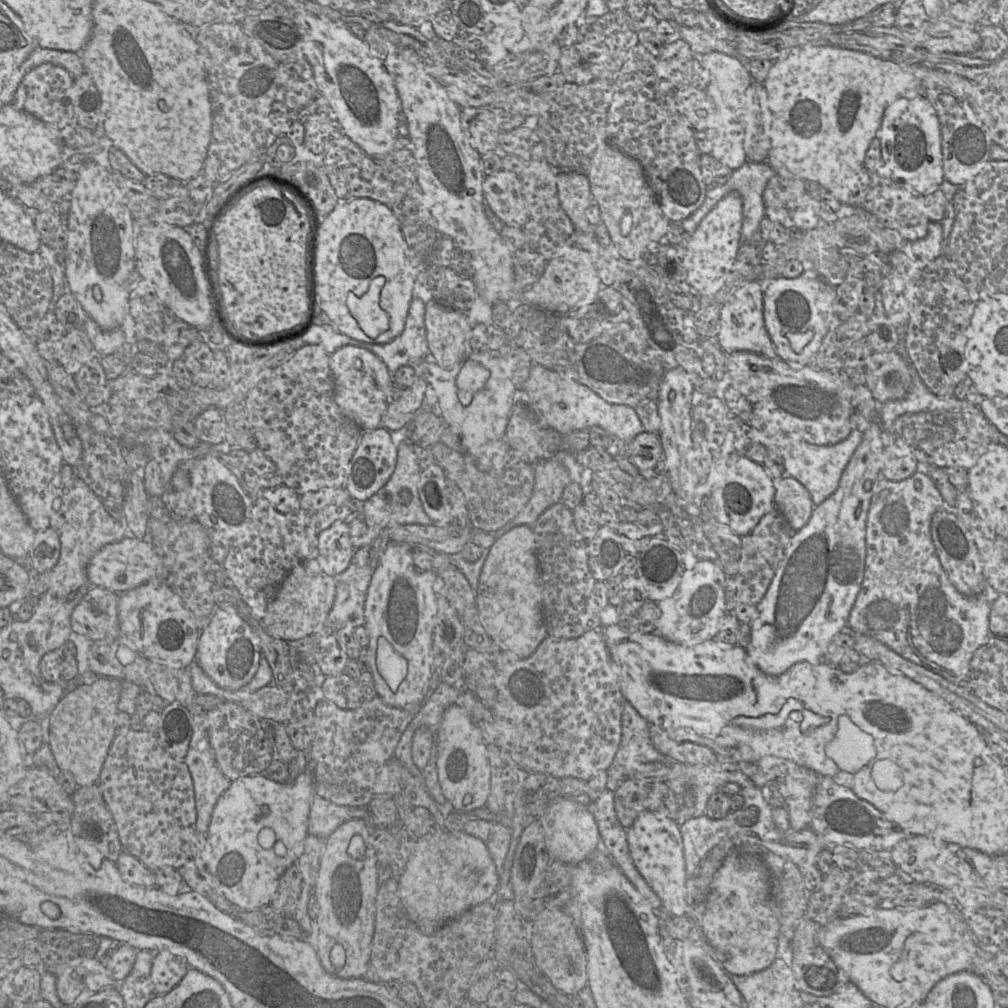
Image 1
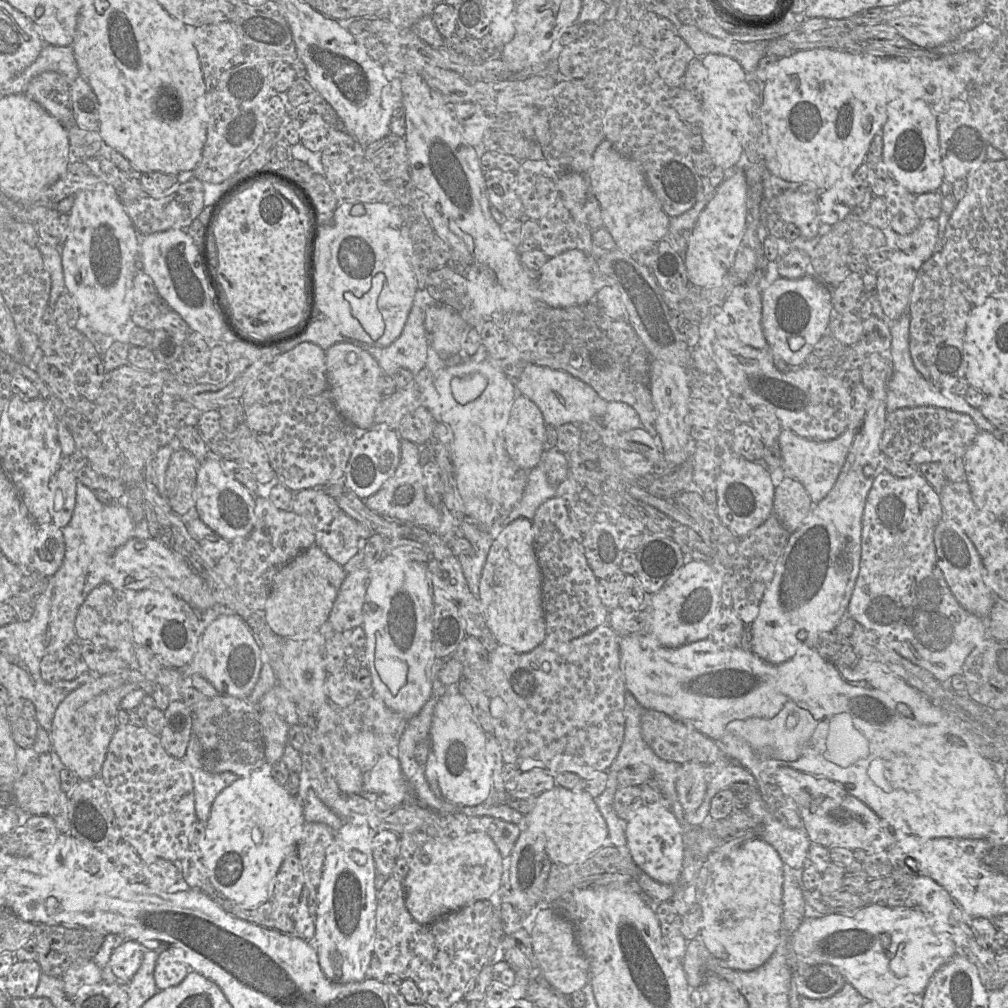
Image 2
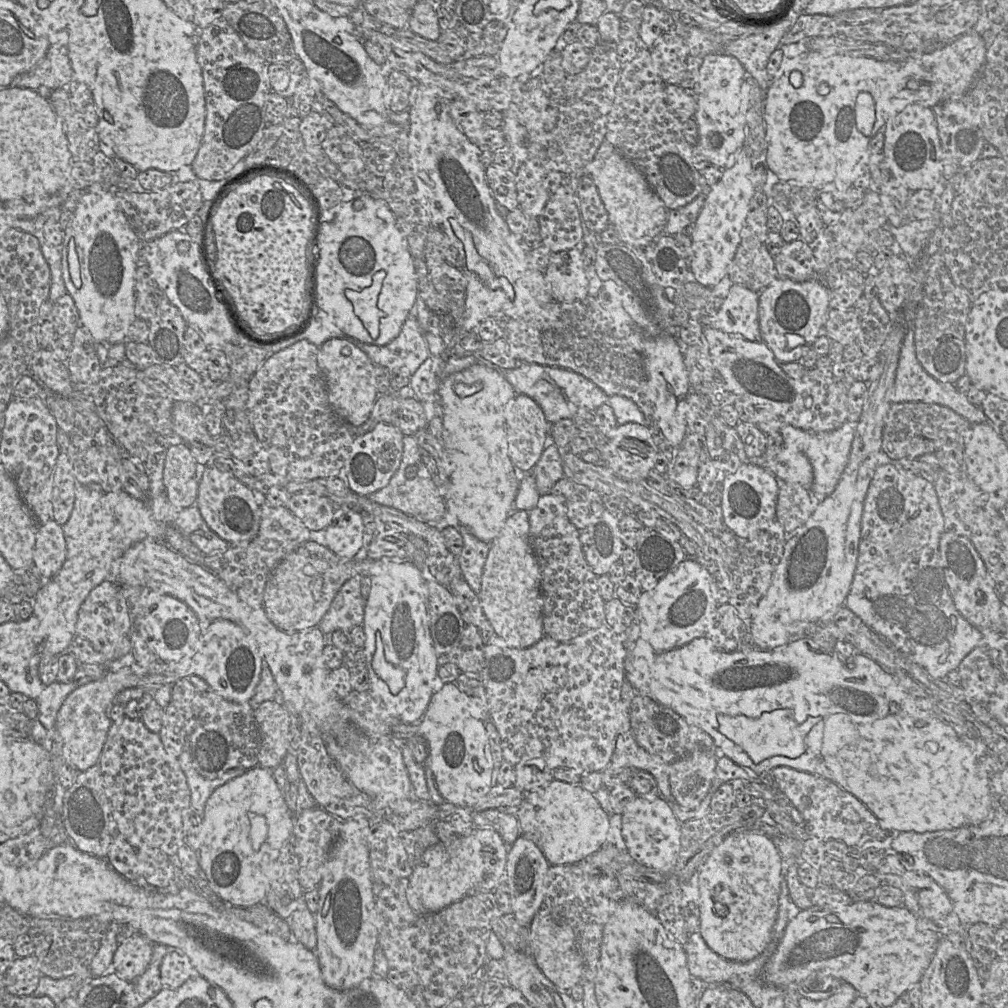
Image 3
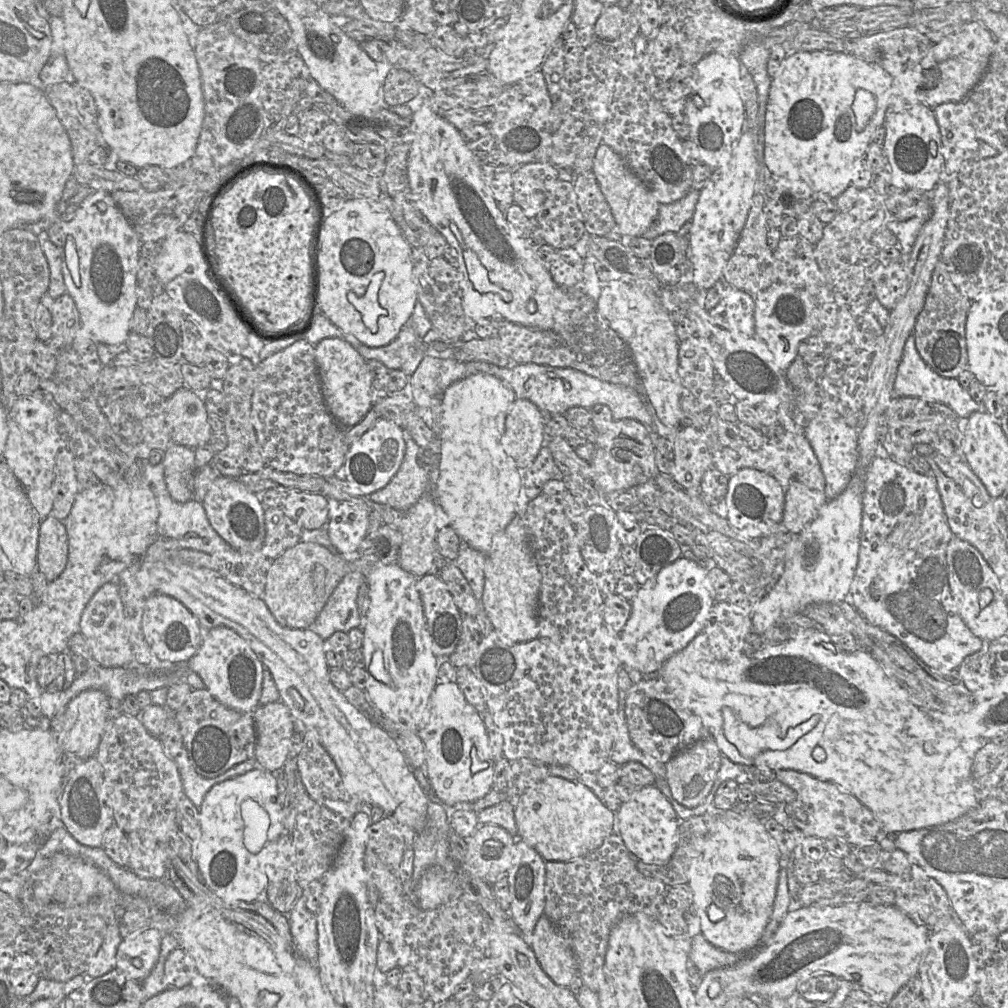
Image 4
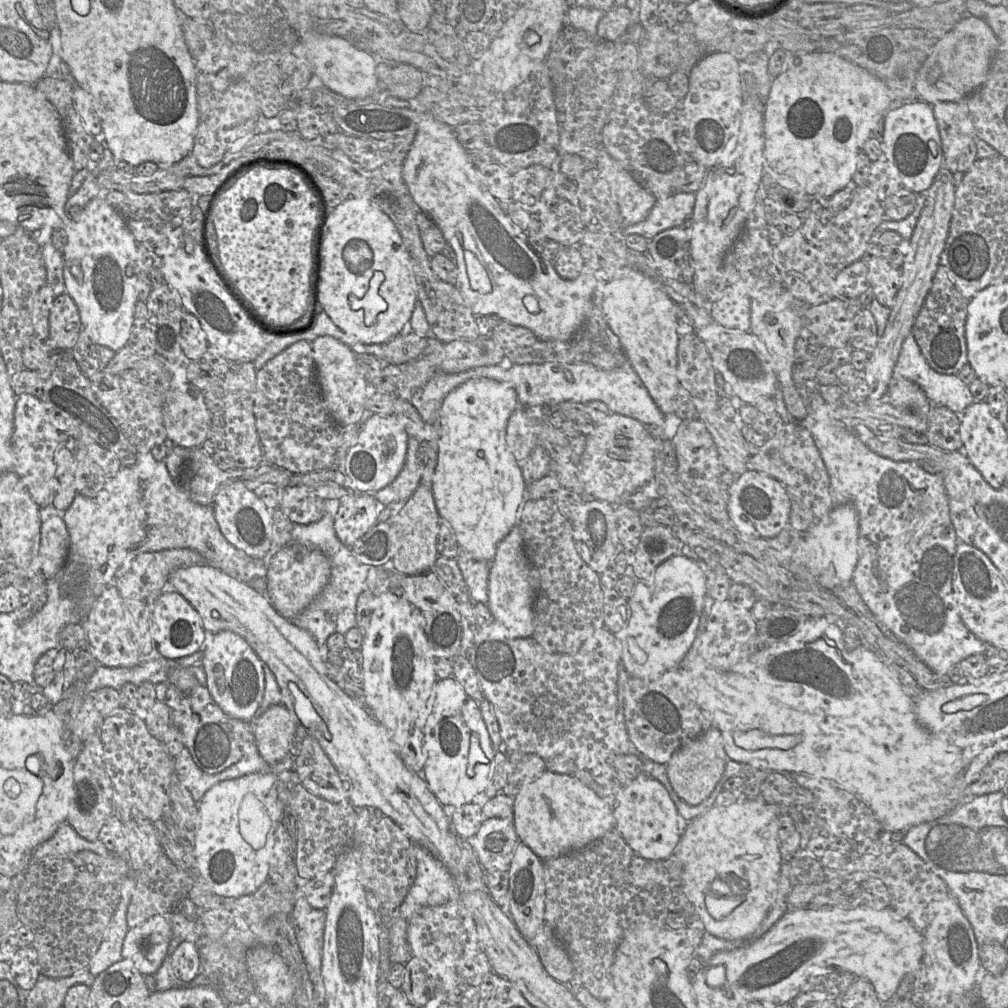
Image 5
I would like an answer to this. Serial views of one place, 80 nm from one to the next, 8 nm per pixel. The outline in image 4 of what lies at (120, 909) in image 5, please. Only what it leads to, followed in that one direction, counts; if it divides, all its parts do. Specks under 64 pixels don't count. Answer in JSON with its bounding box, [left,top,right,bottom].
[87,919,122,978]

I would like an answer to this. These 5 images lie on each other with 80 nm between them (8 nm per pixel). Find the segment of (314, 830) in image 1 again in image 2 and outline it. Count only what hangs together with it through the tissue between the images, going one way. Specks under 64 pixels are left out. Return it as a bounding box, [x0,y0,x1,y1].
[297,774,344,832]

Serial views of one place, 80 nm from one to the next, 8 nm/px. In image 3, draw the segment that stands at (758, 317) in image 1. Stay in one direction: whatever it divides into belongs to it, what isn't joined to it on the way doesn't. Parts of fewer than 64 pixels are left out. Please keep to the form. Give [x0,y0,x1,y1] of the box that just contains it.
[699,284,761,341]

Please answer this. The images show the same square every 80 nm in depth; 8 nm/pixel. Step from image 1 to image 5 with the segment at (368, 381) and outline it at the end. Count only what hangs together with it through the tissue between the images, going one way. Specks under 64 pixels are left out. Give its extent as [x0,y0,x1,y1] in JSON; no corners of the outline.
[312,336,370,429]

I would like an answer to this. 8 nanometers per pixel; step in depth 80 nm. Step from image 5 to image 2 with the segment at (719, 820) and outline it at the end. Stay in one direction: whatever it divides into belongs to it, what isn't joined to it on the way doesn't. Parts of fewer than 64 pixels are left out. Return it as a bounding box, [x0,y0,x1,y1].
[699,837,783,971]

